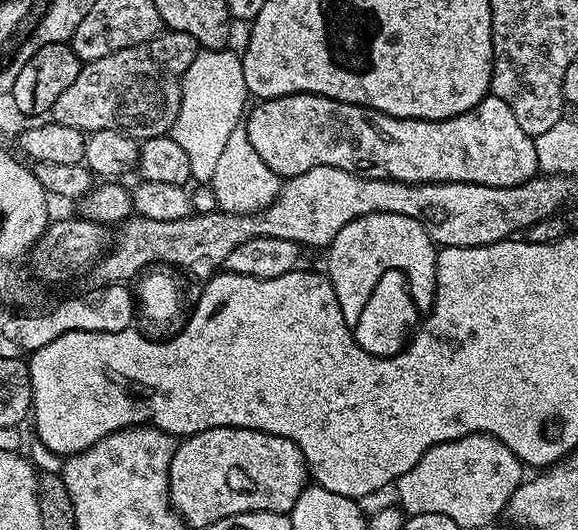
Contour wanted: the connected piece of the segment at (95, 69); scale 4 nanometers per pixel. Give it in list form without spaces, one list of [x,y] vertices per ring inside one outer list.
[[[133,48],[83,63],[74,84],[54,100],[50,118],[85,132],[117,129],[143,140],[169,133],[179,107],[179,85],[156,67],[147,49]]]

